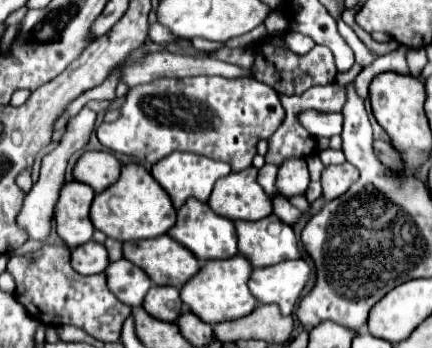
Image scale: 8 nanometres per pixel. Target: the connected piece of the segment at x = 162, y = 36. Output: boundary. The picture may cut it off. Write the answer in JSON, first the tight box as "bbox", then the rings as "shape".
{"bbox":[149,23,191,45],"shape":[[[151,23],[149,25],[149,39],[153,43],[171,43],[171,41],[177,41],[181,45],[191,45],[189,41],[183,41],[183,39],[177,39],[175,35],[171,35],[165,27],[161,27],[159,23]]]}

